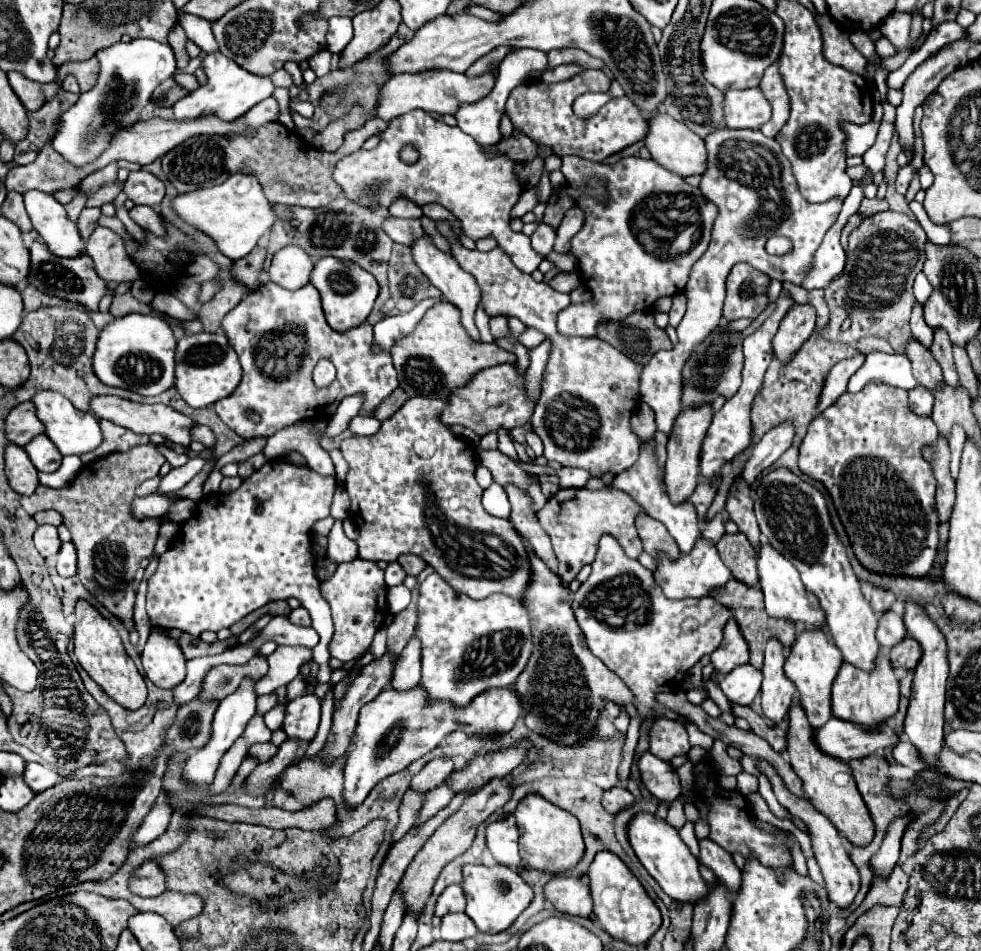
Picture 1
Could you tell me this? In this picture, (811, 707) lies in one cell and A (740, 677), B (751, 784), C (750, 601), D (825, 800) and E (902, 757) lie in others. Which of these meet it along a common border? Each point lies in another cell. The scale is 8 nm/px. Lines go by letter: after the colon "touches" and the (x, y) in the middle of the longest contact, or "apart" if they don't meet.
A: apart
B: apart
C: touches (794, 641)
D: touches (805, 715)
E: apart

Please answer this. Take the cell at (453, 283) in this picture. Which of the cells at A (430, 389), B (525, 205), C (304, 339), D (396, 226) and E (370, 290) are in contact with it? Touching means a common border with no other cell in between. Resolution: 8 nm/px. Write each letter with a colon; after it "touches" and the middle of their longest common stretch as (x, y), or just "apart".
A: touches (460, 321)
B: apart
C: apart
D: touches (418, 239)
E: apart

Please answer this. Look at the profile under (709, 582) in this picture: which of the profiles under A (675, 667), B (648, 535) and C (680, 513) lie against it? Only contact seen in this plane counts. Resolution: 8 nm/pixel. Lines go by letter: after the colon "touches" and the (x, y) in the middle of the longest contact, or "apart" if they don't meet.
A: touches (672, 597)
B: touches (668, 557)
C: touches (692, 549)

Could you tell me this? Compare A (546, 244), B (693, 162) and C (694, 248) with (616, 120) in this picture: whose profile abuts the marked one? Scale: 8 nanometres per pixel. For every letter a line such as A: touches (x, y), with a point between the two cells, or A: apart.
A: apart
B: touches (647, 130)
C: touches (582, 157)

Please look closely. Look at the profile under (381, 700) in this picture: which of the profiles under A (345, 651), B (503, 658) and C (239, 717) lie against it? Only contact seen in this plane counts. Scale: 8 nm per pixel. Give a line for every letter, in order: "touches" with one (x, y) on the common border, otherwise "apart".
A: apart
B: touches (452, 703)
C: apart

